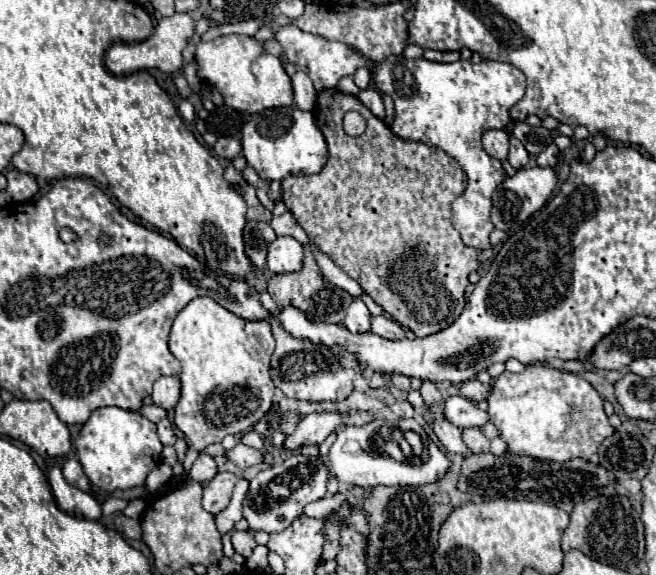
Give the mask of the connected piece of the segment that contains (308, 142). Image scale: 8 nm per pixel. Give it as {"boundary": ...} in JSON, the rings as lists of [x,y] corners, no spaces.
{"boundary":[[[288,106],[258,112],[242,128],[242,152],[248,164],[268,182],[290,174],[318,174],[328,160],[326,140],[312,112]]]}

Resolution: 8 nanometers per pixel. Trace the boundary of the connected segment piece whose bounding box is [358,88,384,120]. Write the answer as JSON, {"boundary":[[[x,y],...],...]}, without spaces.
{"boundary":[[[374,88],[362,90],[362,92],[358,94],[358,98],[360,98],[360,102],[362,102],[366,108],[372,110],[374,116],[378,116],[380,120],[384,120],[384,104],[382,104],[382,96],[380,96],[378,90],[374,90]]]}

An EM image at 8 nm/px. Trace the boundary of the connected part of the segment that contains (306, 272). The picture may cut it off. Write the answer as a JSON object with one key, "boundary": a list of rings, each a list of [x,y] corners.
{"boundary":[[[304,248],[304,268],[300,272],[292,272],[292,274],[276,274],[268,280],[268,294],[272,296],[272,300],[278,304],[278,306],[296,306],[300,308],[302,312],[306,312],[306,316],[314,318],[314,320],[326,320],[326,322],[334,322],[334,324],[340,324],[346,316],[346,310],[350,306],[350,302],[354,300],[348,292],[346,292],[346,298],[344,292],[340,288],[336,288],[334,284],[328,282],[328,288],[326,288],[326,280],[316,264],[316,260],[312,258],[310,250]]]}

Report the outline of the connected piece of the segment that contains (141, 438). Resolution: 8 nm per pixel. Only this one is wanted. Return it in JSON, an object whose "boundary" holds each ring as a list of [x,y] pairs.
{"boundary":[[[116,406],[98,408],[96,412],[92,412],[88,422],[82,426],[78,438],[74,440],[74,446],[84,474],[88,476],[92,486],[104,492],[142,486],[148,472],[158,466],[162,452],[156,424],[140,412],[122,410]]]}

